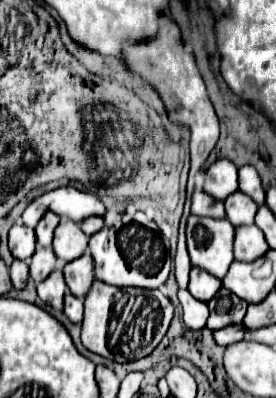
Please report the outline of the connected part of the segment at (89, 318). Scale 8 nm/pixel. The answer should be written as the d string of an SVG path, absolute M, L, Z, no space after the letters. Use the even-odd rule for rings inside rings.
M94 280L90 292L84 298L84 320L82 320L82 344L94 354L104 358L114 358L108 346L108 318L112 312L114 298L122 290L116 286L102 284Z

